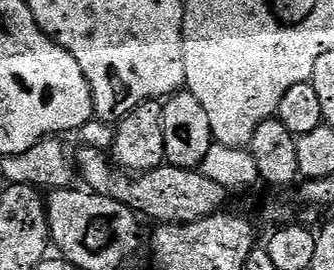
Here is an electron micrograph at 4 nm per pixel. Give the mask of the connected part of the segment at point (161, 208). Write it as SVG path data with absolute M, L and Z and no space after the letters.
M85 146L76 151L75 166L90 191L121 201L137 212L142 219L150 218L153 224L187 224L203 220L226 209L225 201L231 196L223 184L217 184L201 174L200 169L184 170L178 166L162 164L154 170L142 170L136 176L116 165L108 153Z

